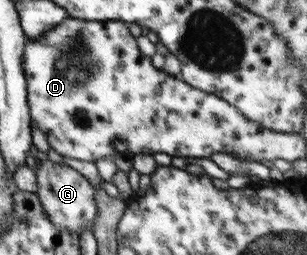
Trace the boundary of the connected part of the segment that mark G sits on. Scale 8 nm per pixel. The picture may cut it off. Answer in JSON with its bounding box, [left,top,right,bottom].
[36,159,99,236]

